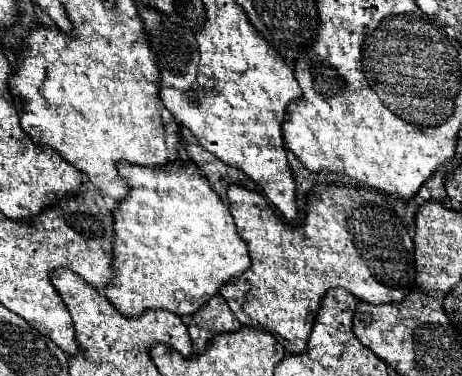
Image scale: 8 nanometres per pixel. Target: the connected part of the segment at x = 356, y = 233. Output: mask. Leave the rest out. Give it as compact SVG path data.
M229 185L227 187L229 209L237 225L237 233L245 239L251 257L251 275L239 275L233 281L221 285L219 295L225 297L231 311L243 325L257 327L257 323L279 337L283 347L289 353L303 353L307 349L307 341L311 335L311 327L315 323L315 315L321 307L321 297L331 287L345 287L357 299L383 305L401 301L411 289L415 281L415 265L413 265L413 239L407 231L407 223L413 217L411 211L415 207L413 201L405 205L399 197L391 197L383 191L369 187L351 187L337 185L337 189L311 189L309 201L305 207L305 225L283 223L273 207L261 197L261 193Z

